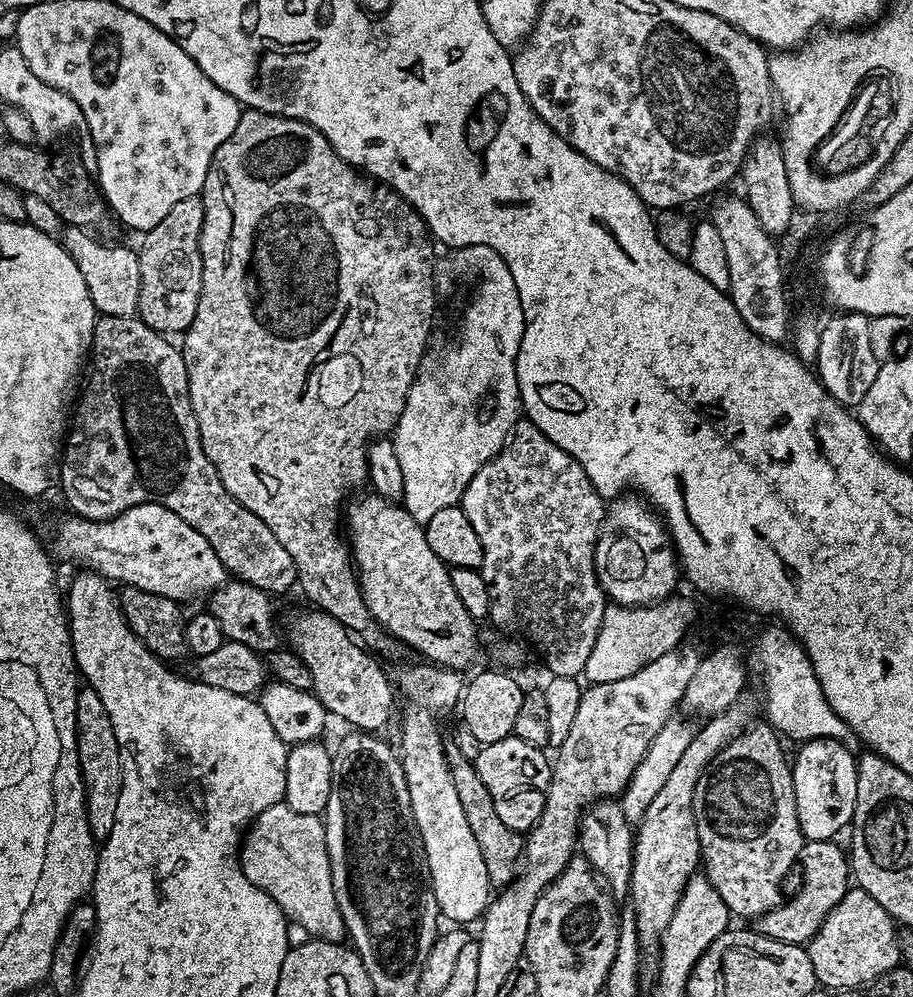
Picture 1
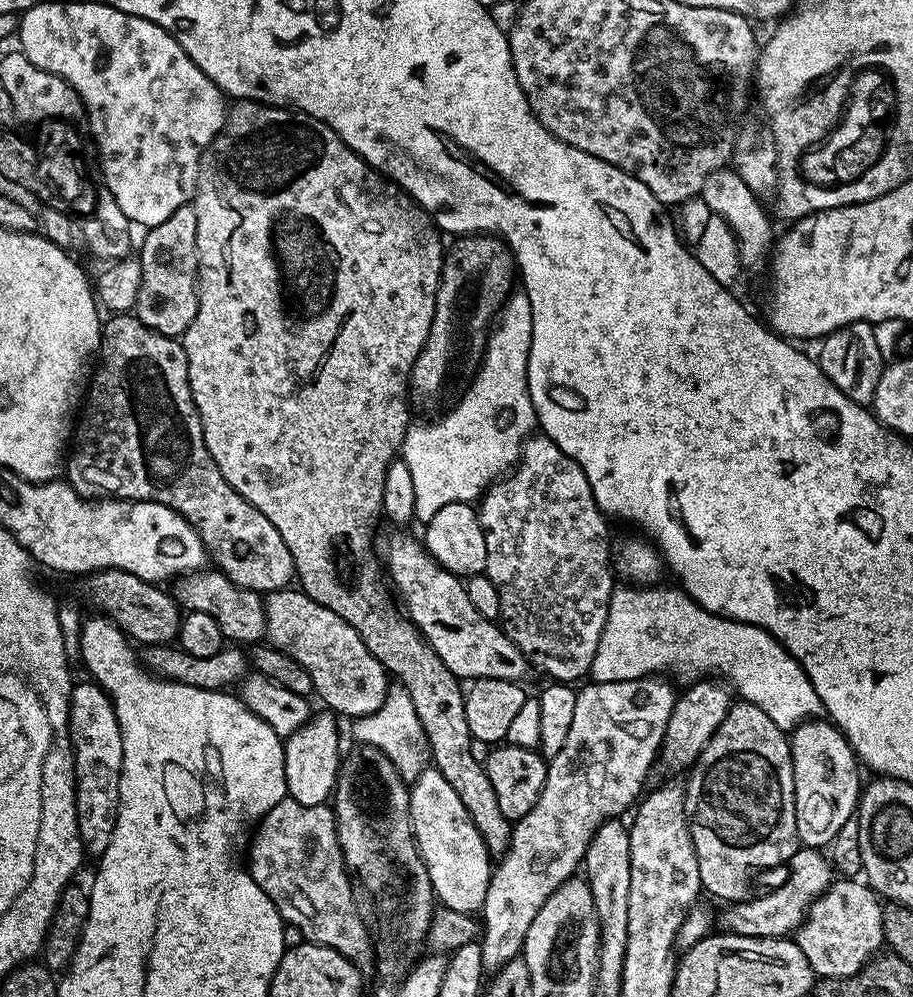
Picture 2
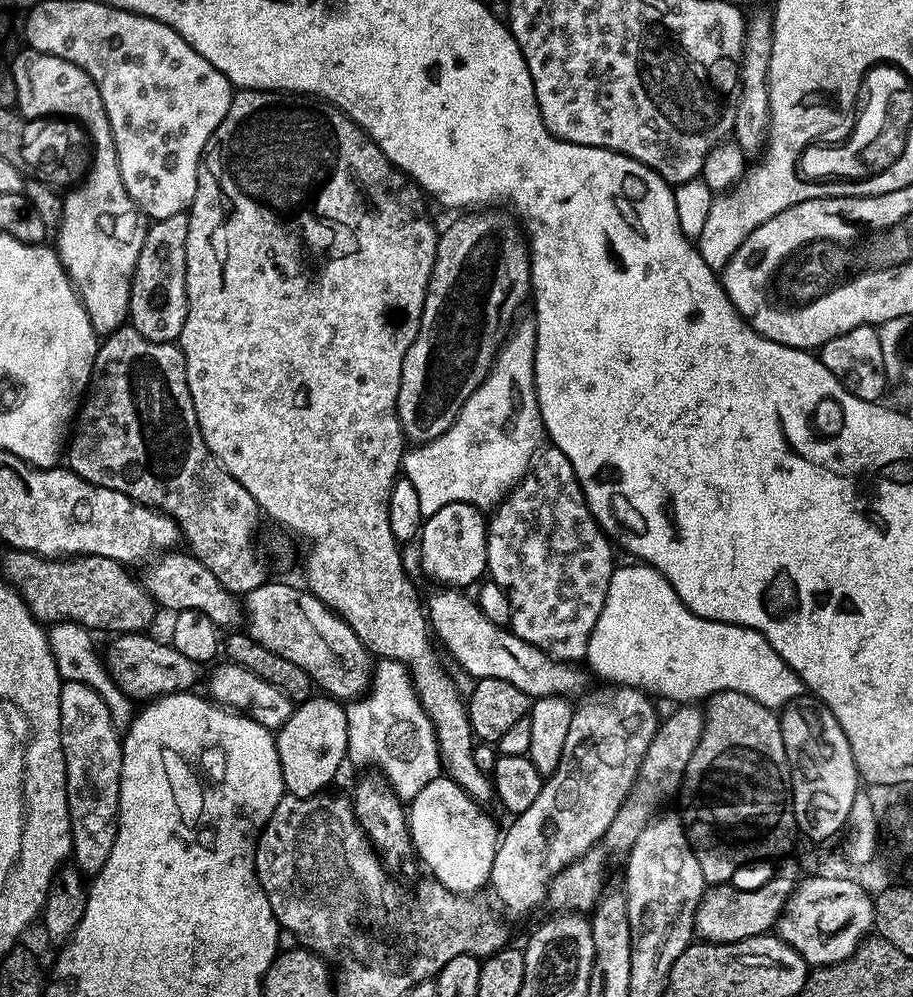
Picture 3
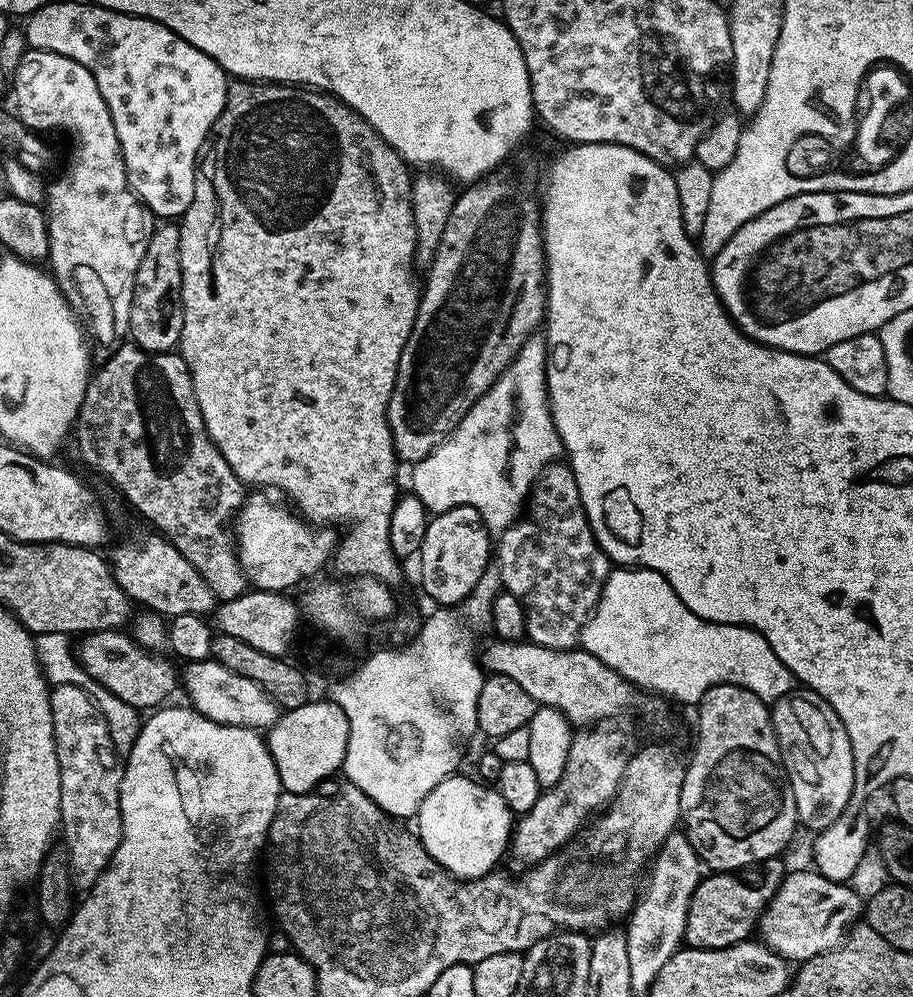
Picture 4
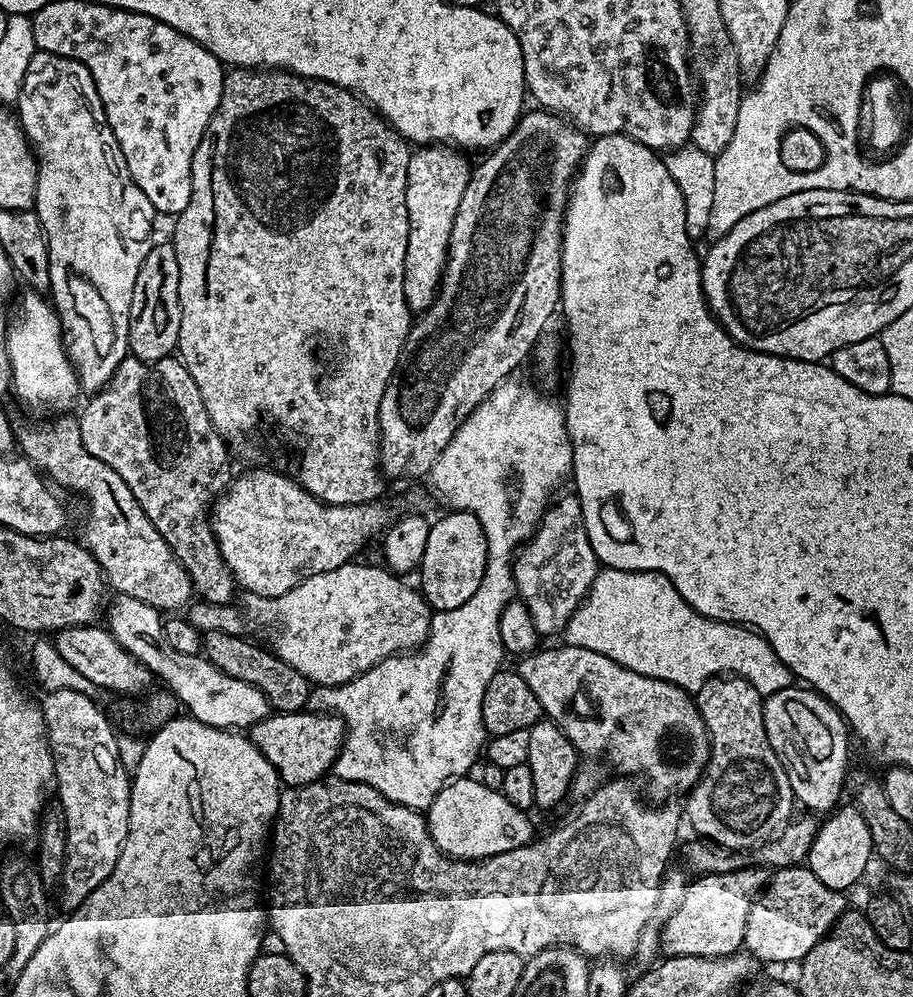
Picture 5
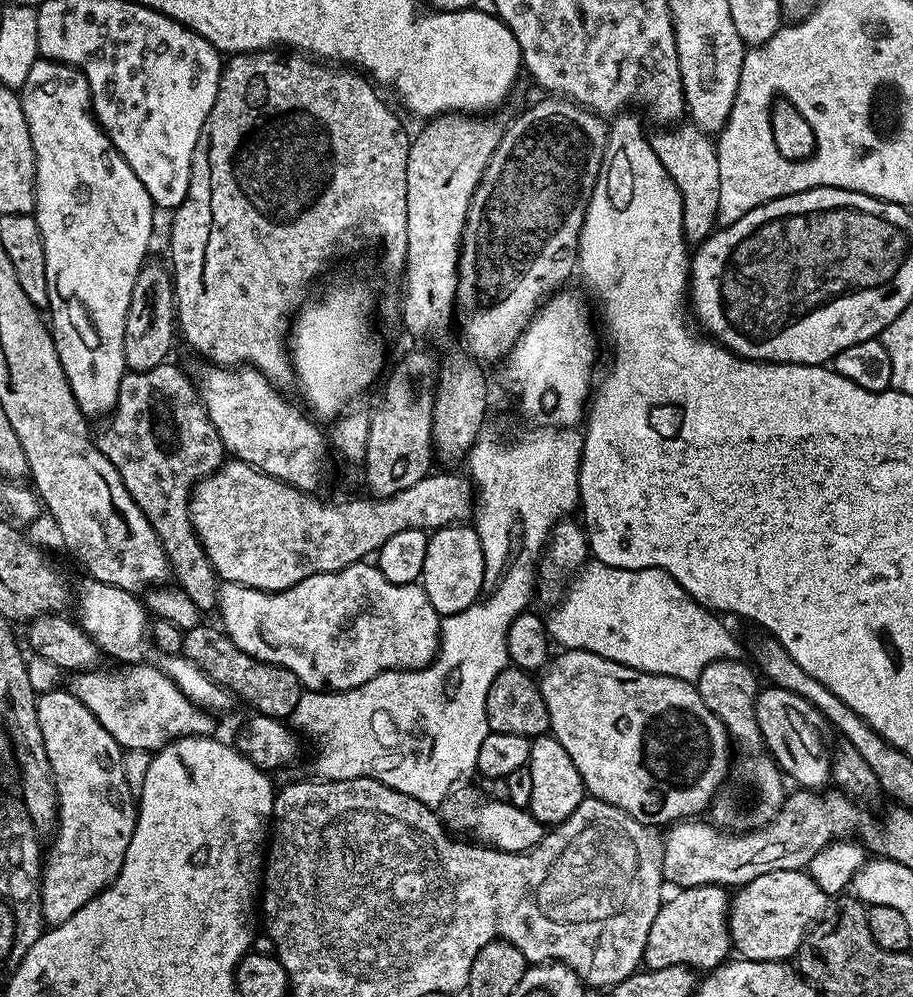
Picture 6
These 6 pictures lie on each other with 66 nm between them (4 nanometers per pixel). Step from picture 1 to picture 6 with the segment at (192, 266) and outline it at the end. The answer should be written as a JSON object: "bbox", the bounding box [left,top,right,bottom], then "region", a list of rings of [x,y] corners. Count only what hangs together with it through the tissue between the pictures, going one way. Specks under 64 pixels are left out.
{"bbox":[124,263,178,372],"region":[[[145,263],[140,269],[130,298],[124,331],[124,363],[133,372],[145,372],[165,363],[172,352],[172,339],[178,336],[176,295],[169,269],[160,264]]]}

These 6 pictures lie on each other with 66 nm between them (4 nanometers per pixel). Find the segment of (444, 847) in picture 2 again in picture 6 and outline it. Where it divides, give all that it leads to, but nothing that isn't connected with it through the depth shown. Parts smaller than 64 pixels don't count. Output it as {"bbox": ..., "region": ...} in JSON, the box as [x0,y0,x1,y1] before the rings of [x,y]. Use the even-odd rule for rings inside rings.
{"bbox":[438,786,545,852],"region":[[[457,786],[439,805],[438,815],[448,832],[460,838],[471,838],[477,845],[487,845],[504,852],[528,852],[542,842],[545,825],[539,824],[527,808],[513,804],[490,801],[479,787]],[[473,836],[473,837],[470,837]]]}

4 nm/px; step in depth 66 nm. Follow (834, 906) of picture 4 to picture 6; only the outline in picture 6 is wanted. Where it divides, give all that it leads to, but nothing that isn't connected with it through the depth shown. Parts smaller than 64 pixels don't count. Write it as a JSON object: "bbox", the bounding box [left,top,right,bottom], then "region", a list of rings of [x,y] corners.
{"bbox":[728,870,830,962],"region":[[[774,870],[770,874],[761,874],[758,878],[754,878],[749,884],[741,884],[739,888],[735,889],[734,895],[731,897],[728,905],[728,932],[732,936],[732,947],[745,960],[779,960],[781,962],[788,962],[799,953],[800,943],[804,941],[808,934],[809,928],[813,924],[819,924],[824,919],[826,913],[829,911],[830,903],[829,893],[822,891],[811,878],[809,878],[807,871],[804,870]]]}

